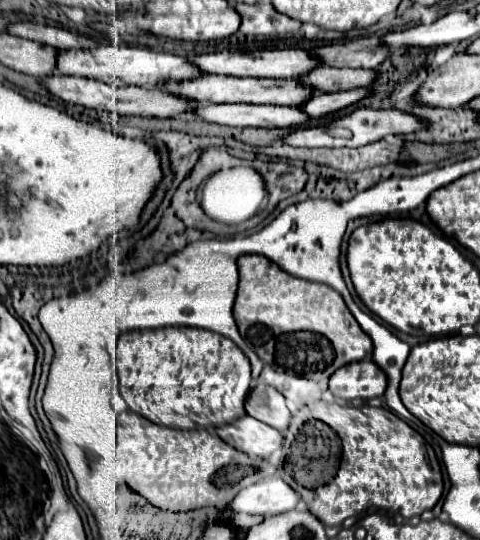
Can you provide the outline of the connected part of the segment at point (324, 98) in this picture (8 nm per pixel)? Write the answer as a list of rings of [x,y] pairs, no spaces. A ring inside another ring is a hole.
[[[355,88],[355,90],[345,90],[345,92],[333,92],[333,94],[325,94],[325,92],[317,92],[307,104],[303,104],[301,108],[311,114],[313,118],[319,116],[327,116],[333,112],[339,112],[343,108],[349,108],[353,104],[357,104],[359,100],[371,96],[369,88]]]

